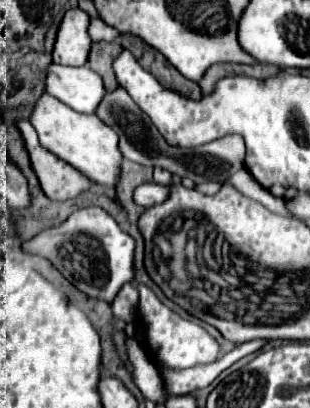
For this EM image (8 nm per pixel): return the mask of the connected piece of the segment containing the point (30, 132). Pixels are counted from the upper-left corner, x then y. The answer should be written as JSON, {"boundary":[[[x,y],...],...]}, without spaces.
{"boundary":[[[19,121],[19,129],[25,137],[25,145],[31,157],[31,165],[39,177],[41,189],[49,199],[65,201],[77,197],[81,191],[91,187],[91,181],[83,177],[75,167],[39,145],[37,133],[29,121]]]}

